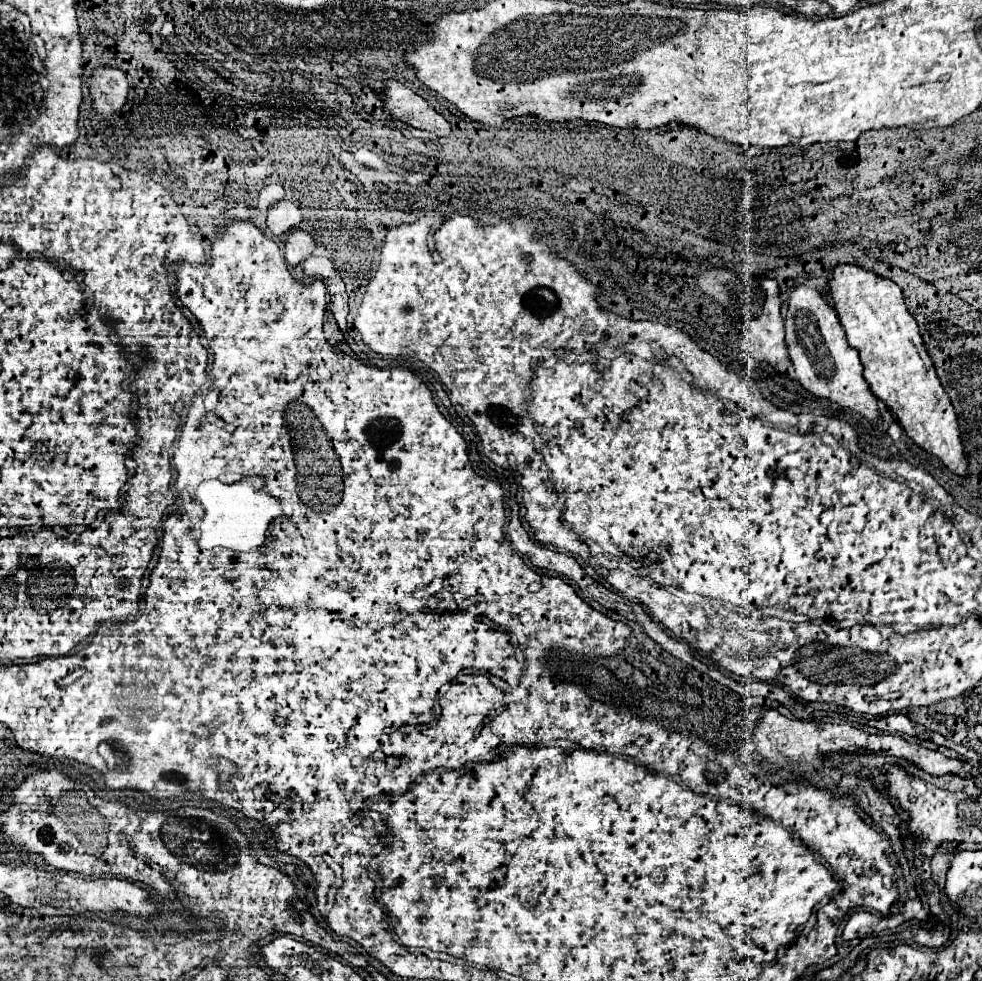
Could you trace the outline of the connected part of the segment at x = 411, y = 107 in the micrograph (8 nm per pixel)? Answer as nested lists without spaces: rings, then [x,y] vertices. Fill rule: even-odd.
[[[395,79],[387,81],[387,89],[383,95],[385,109],[391,113],[391,117],[429,133],[435,133],[439,137],[449,137],[453,133],[451,125],[443,115],[439,115],[425,99],[421,99],[417,93],[407,89]]]

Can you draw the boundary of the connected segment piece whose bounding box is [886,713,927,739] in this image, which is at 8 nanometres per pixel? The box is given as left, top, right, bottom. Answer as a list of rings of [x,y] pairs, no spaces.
[[[902,713],[887,716],[886,723],[889,725],[889,731],[893,731],[893,733],[905,733],[909,737],[921,737],[921,739],[925,739],[925,733],[927,733],[927,729],[919,729],[919,725],[915,725],[913,721],[909,721],[907,716]]]

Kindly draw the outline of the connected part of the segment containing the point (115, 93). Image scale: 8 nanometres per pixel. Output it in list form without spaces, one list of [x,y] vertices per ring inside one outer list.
[[[101,67],[93,77],[87,79],[87,83],[93,99],[93,109],[101,117],[111,117],[125,105],[129,87],[123,71]]]

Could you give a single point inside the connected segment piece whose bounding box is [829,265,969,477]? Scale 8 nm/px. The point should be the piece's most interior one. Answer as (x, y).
(899, 372)

